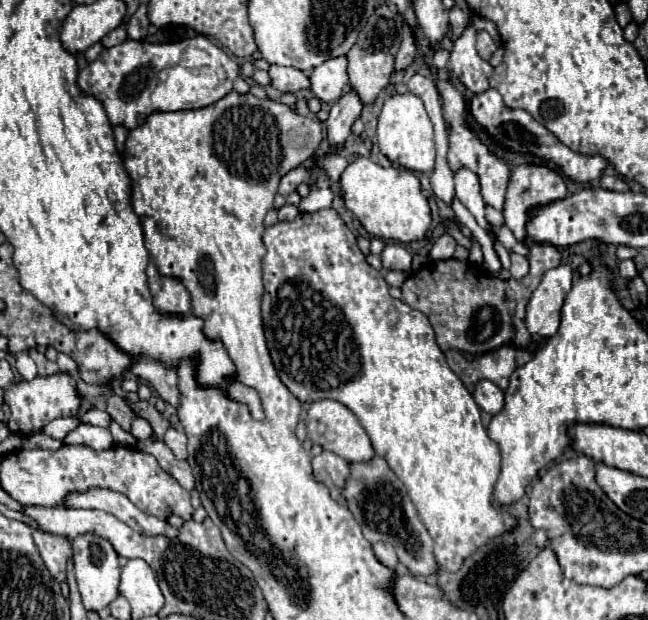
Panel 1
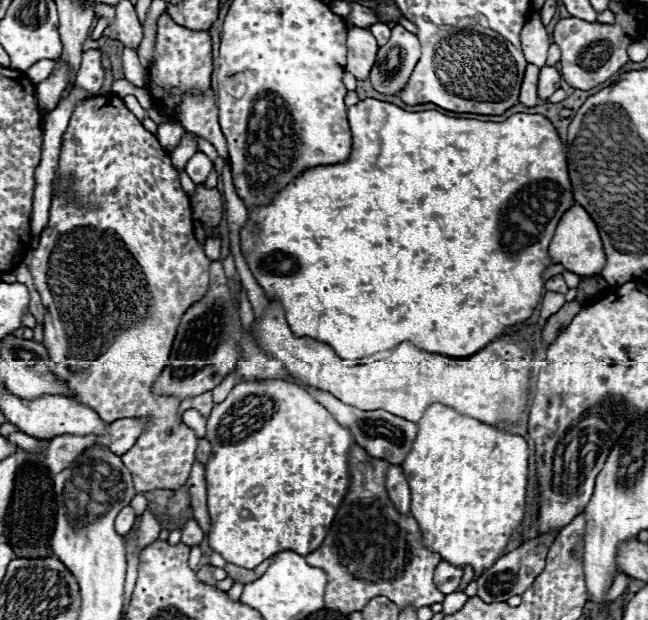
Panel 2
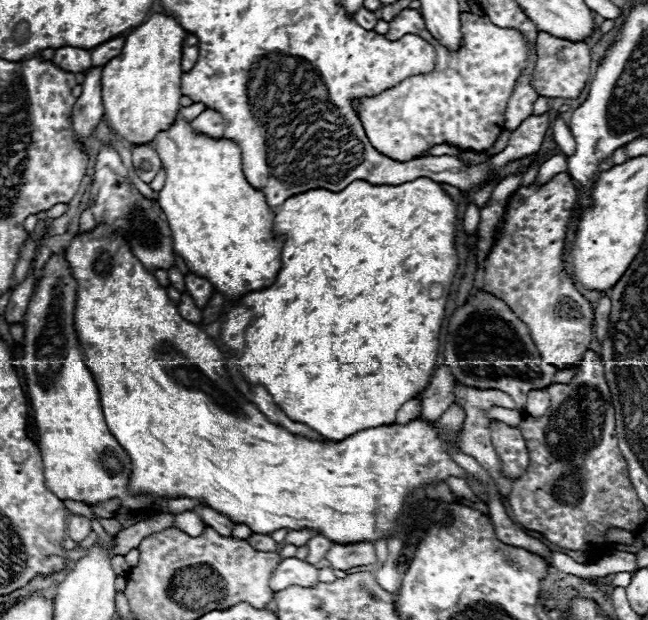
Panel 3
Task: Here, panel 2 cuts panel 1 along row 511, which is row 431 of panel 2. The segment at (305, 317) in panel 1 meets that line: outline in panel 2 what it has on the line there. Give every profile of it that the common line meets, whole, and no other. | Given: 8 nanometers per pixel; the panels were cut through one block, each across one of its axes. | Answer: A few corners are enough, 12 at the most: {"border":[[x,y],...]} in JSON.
{"border":[[432,404],[400,464],[424,542],[488,570],[528,444]]}

